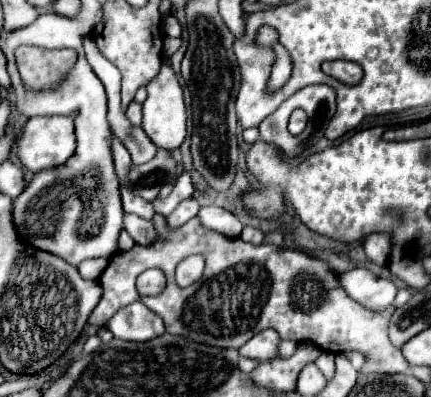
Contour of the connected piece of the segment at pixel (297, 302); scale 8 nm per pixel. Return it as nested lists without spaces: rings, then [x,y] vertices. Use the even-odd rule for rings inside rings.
[[[156,214],[154,224],[158,228],[158,236],[162,236],[158,244],[150,244],[150,248],[136,244],[128,252],[116,252],[114,258],[110,260],[108,268],[100,276],[100,286],[104,294],[102,294],[100,304],[90,314],[90,320],[88,320],[90,324],[98,328],[106,326],[106,320],[114,316],[114,312],[118,312],[126,304],[132,304],[134,300],[140,298],[136,292],[136,278],[148,268],[160,268],[168,278],[164,292],[160,296],[142,298],[142,302],[150,310],[154,310],[158,316],[162,316],[166,324],[166,332],[174,332],[178,336],[200,340],[204,344],[218,346],[218,348],[240,348],[246,340],[250,340],[250,336],[254,336],[256,330],[274,328],[280,334],[280,338],[296,340],[296,342],[314,342],[326,352],[356,350],[356,352],[366,354],[366,364],[362,366],[361,374],[402,374],[408,370],[408,362],[404,360],[402,352],[394,348],[388,340],[388,322],[390,322],[390,312],[394,310],[394,306],[390,306],[390,310],[386,312],[370,312],[368,308],[362,308],[346,292],[342,292],[342,288],[338,288],[336,272],[330,270],[328,264],[312,260],[302,252],[282,250],[272,244],[254,246],[254,244],[242,242],[240,238],[226,240],[226,236],[218,236],[216,232],[210,232],[208,228],[202,228],[198,224],[198,218],[192,218],[188,224],[180,226],[178,230],[170,230],[166,226],[164,216]],[[190,254],[204,254],[206,258],[204,276],[190,288],[180,288],[174,282],[174,270],[176,270],[176,264]]]

